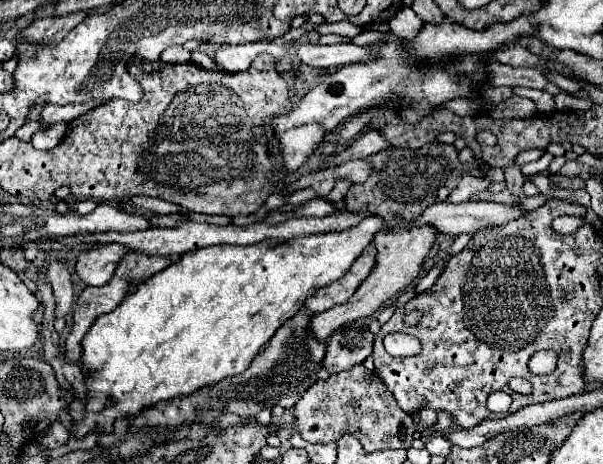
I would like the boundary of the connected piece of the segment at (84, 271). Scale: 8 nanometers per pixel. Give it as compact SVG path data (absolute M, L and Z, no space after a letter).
M92 245L88 251L82 251L76 263L76 273L86 285L106 285L110 277L114 275L114 269L120 261L120 257L128 253L126 247L120 245Z

